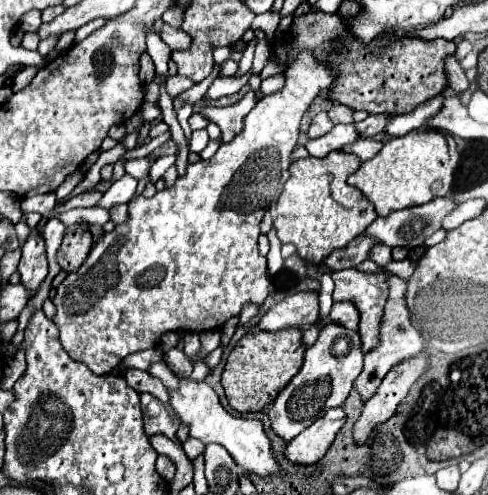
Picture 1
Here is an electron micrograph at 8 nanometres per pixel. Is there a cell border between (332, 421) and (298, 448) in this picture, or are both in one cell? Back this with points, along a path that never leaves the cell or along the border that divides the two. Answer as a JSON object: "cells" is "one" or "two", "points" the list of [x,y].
{"cells":"one","points":[[315,438]]}

